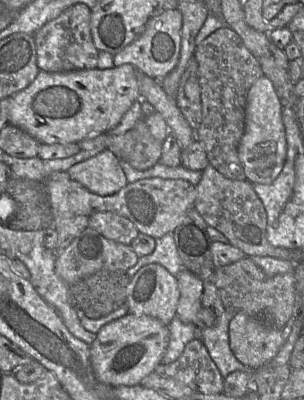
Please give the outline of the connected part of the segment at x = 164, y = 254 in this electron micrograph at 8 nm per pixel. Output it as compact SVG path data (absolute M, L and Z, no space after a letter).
M169 232L160 238L155 238L156 246L154 251L146 256L141 256L137 263L127 270L127 274L132 278L137 271L146 264L158 263L165 267L172 275L176 276L185 269L178 254L173 232Z

